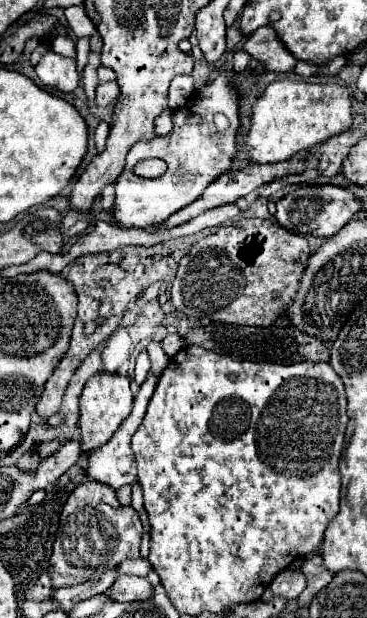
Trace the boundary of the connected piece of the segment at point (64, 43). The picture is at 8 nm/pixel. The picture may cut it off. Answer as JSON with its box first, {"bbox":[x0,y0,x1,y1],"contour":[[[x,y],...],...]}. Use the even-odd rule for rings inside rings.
{"bbox":[51,35,75,59],"contour":[[[57,35],[51,43],[51,49],[57,53],[57,55],[63,55],[63,57],[73,57],[75,59],[75,43],[71,37],[67,35]]]}

